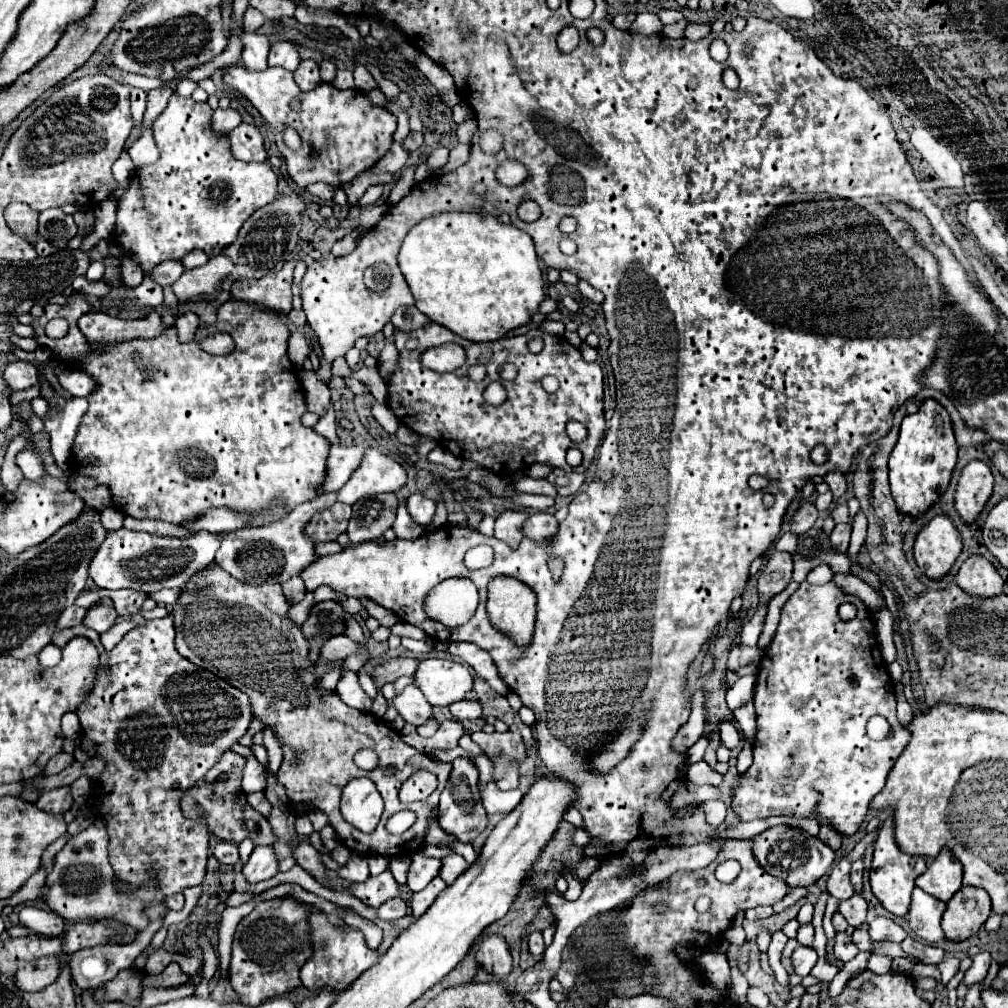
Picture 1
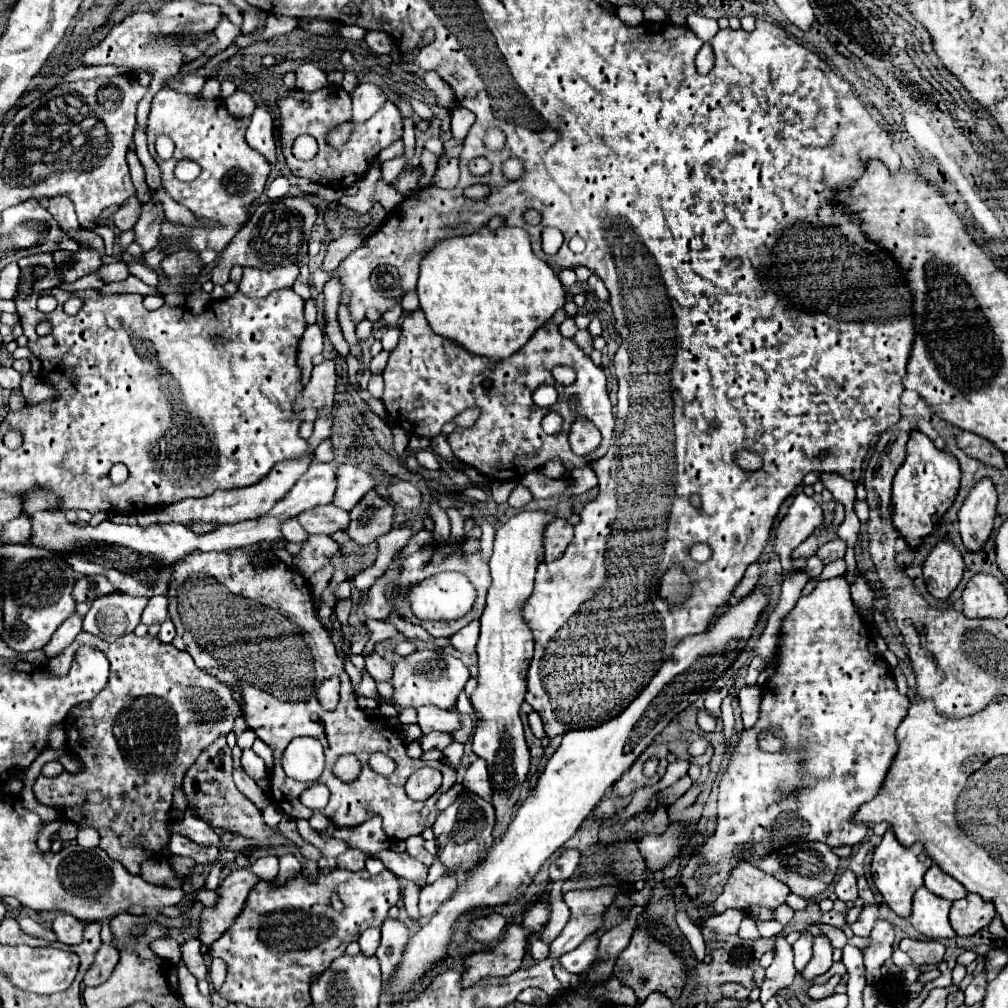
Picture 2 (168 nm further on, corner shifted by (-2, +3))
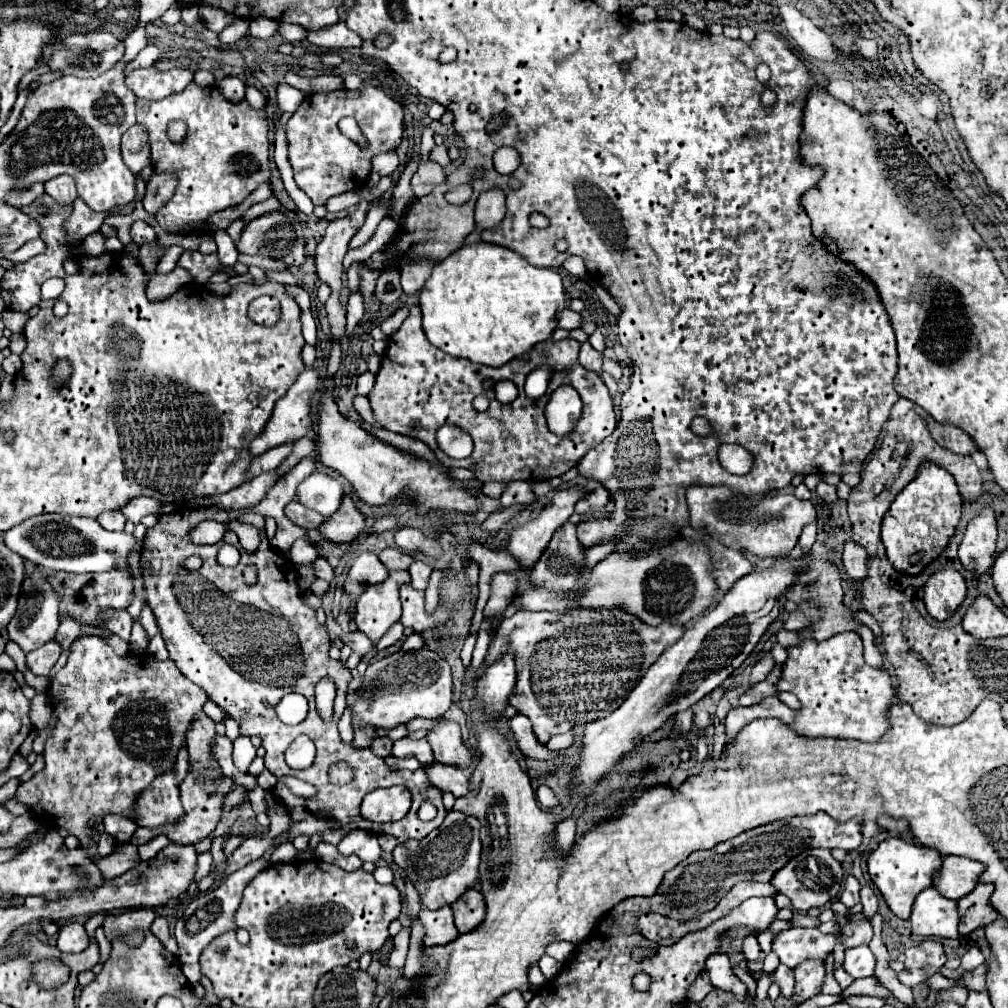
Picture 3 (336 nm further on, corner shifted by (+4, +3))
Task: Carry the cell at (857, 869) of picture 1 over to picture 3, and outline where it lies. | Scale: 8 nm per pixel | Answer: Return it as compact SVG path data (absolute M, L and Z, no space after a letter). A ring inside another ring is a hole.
M861 888L861 904L863 904L863 912L869 914L869 918L877 912L877 896L871 888Z

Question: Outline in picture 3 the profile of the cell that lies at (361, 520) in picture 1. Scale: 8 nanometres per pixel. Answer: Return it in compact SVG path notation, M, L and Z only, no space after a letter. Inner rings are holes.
M343 496L339 510L333 516L329 516L317 530L325 540L335 544L345 544L353 542L363 532L365 526L367 522L363 514L357 512L353 500L349 496Z

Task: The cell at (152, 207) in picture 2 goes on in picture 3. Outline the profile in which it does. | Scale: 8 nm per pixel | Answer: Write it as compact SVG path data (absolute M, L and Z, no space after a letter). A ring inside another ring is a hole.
M155 172L147 182L147 192L143 198L143 206L149 214L155 214L165 202L169 202L177 188L177 174L175 172Z

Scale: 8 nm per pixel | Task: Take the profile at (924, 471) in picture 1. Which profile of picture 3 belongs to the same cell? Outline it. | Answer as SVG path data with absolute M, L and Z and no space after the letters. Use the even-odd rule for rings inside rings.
M923 464L919 468L917 478L899 492L889 512L885 514L881 526L881 540L887 548L887 558L891 566L899 574L907 576L921 574L923 568L929 566L933 560L937 560L941 552L947 548L951 536L959 526L961 506L963 500L957 492L953 476L941 466Z

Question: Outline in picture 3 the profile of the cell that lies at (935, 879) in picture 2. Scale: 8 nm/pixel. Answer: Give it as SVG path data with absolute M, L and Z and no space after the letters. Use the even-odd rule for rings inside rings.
M945 856L943 866L939 870L939 878L935 878L935 888L943 896L951 900L959 900L979 884L979 876L983 872L985 872L985 866L977 860Z

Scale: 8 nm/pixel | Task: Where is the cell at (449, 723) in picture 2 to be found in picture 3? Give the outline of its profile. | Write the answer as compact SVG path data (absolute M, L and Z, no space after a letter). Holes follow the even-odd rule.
M439 718L437 726L427 734L427 742L431 744L435 762L441 762L447 766L459 766L459 768L471 766L473 752L465 748L457 722Z

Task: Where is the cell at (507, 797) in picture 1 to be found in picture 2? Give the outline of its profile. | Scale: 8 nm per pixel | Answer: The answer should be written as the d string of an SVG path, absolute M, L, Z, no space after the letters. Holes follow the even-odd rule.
M477 758L469 770L467 770L467 776L463 780L463 786L475 794L479 794L483 800L491 802L493 800L493 790L491 790L491 782L489 782L489 774L487 774L487 764Z

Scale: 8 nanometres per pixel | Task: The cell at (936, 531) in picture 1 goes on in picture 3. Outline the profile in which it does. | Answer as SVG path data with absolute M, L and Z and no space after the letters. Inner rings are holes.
M951 566L935 572L925 584L925 606L931 618L947 620L965 600L967 584Z

